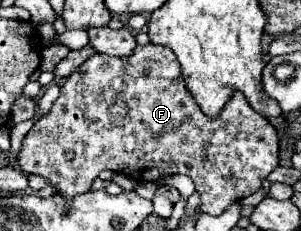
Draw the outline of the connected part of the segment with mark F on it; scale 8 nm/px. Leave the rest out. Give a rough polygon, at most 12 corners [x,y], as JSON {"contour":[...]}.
{"contour":[[167,47],[91,55],[17,155],[65,197],[183,173],[223,213],[279,163],[241,91],[217,117]]}

